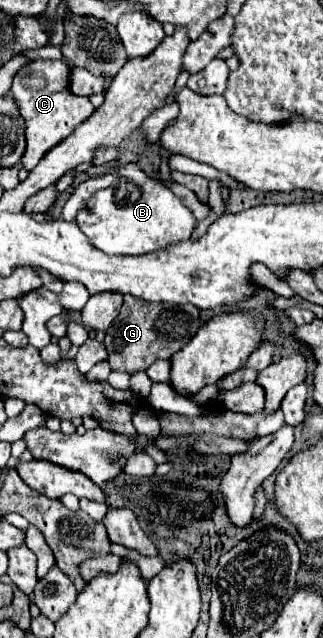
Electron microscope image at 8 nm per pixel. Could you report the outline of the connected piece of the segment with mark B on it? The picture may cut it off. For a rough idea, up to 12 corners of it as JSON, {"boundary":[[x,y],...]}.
{"boundary":[[135,163],[79,227],[107,255],[187,241],[187,207]]}

